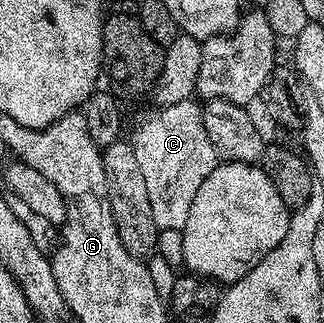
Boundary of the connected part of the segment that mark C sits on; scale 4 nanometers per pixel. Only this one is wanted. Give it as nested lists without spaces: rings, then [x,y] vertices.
[[[198,100],[164,105],[155,112],[159,113],[153,114],[133,136],[137,164],[145,178],[155,226],[160,231],[182,231],[201,183],[205,183],[215,169],[217,154],[213,143],[209,143],[209,135],[205,135],[203,110]]]

